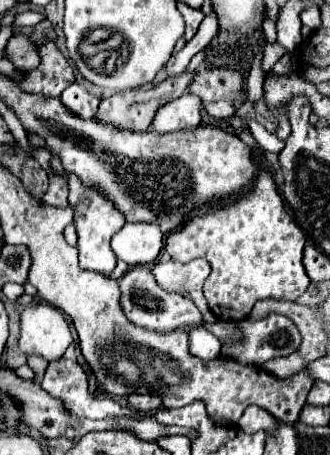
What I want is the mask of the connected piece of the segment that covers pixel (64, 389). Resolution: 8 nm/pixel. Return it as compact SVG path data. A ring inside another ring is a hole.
M58 359L48 363L42 389L46 389L52 397L62 399L64 405L74 413L90 419L104 419L108 415L126 415L126 417L140 417L130 407L120 407L116 399L96 399L88 395L88 379L84 369L70 359Z

